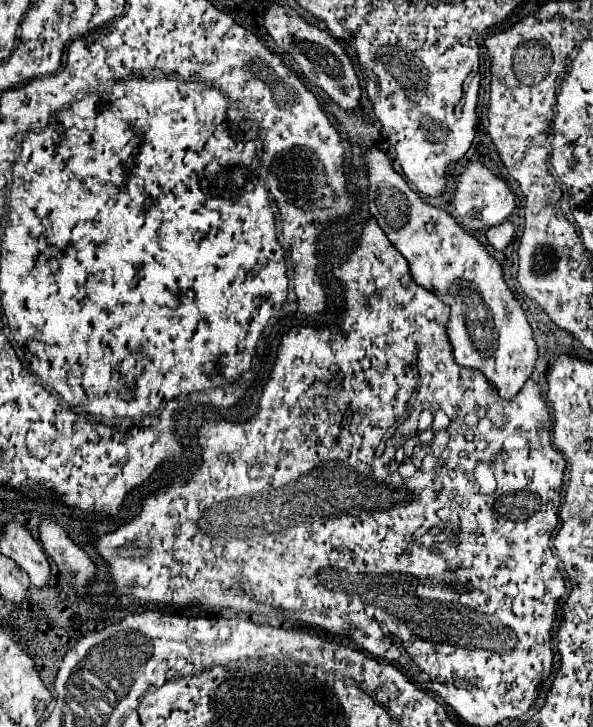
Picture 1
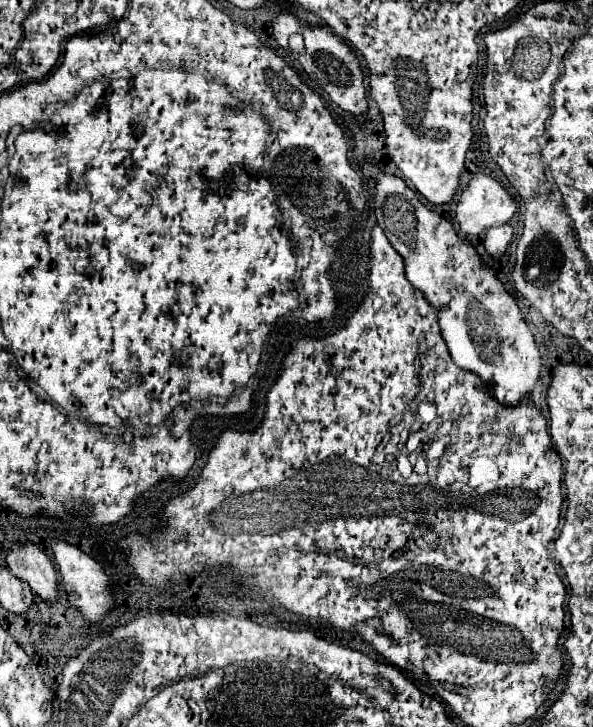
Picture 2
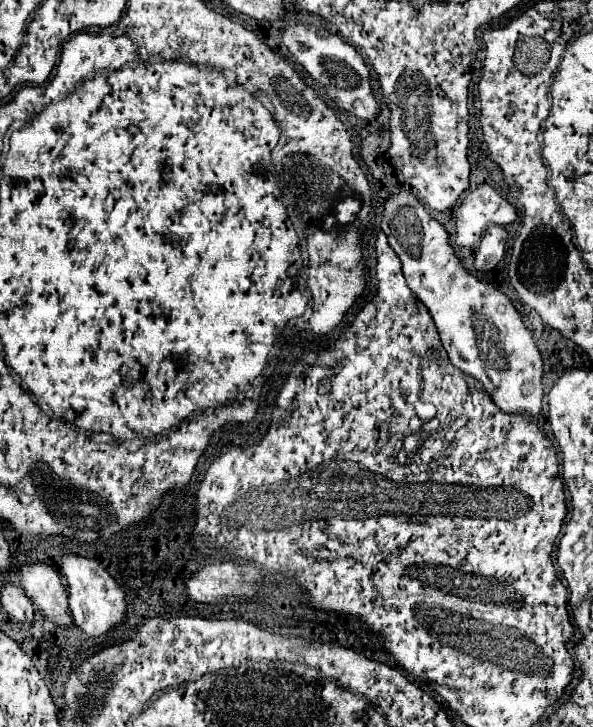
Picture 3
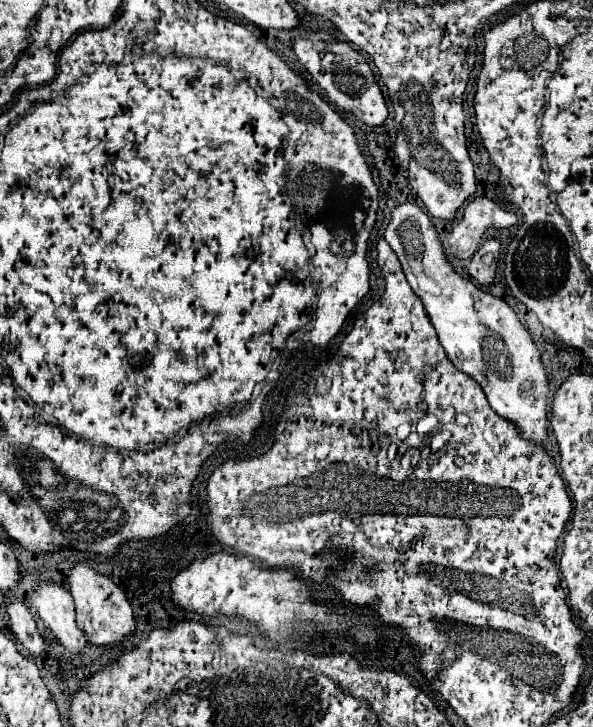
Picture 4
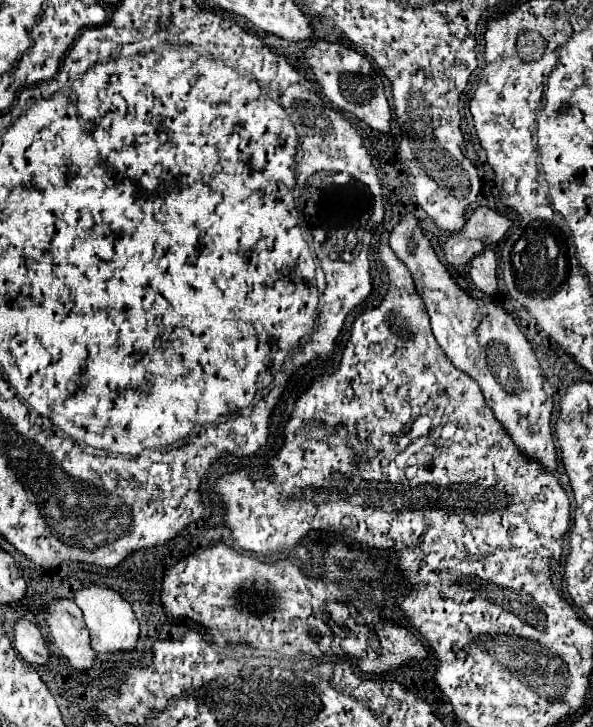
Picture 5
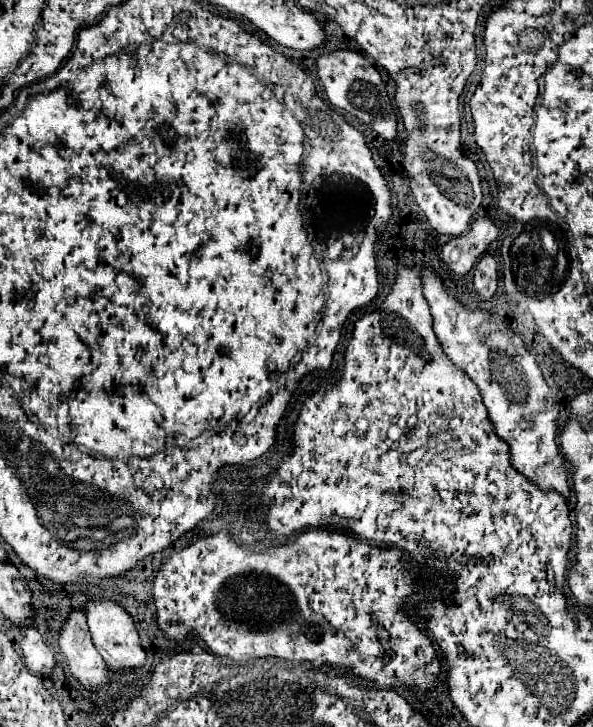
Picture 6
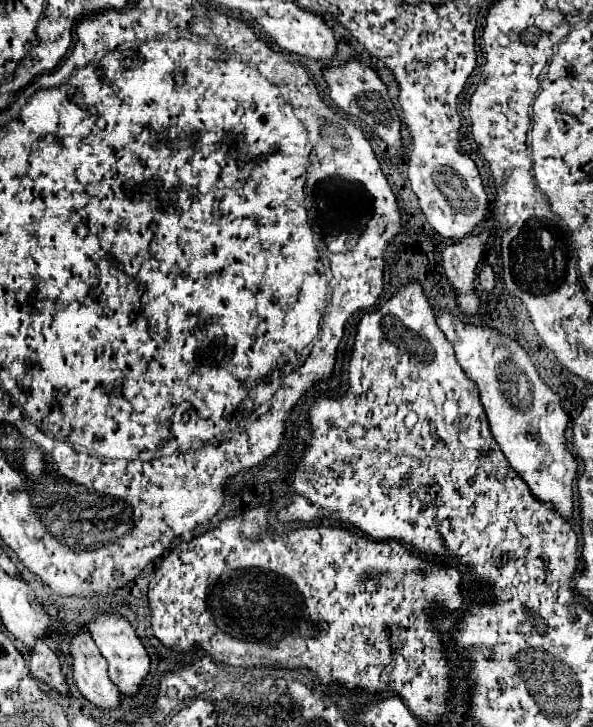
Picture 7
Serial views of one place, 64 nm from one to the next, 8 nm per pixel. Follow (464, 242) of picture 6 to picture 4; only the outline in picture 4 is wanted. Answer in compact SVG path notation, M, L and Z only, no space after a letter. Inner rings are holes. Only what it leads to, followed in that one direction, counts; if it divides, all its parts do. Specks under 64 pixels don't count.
M478 196L466 204L464 218L454 226L452 236L448 238L446 252L450 258L466 260L490 234L514 226L516 220L516 214L502 210L486 196Z

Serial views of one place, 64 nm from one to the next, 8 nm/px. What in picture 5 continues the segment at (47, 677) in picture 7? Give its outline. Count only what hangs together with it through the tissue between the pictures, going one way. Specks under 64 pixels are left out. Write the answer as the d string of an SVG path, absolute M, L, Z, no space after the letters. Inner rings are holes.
M22 614L18 616L18 622L16 622L16 642L14 642L14 646L28 664L34 664L34 668L46 666L48 660L50 660L46 640L42 638L40 630L30 620L26 620Z

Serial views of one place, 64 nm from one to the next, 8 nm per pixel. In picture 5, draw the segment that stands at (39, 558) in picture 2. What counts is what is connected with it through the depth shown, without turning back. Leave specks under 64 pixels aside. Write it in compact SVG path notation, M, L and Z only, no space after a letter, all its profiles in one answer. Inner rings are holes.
M56 600L44 610L46 624L60 652L76 672L90 672L98 654L90 646L90 636L80 608L72 600Z

